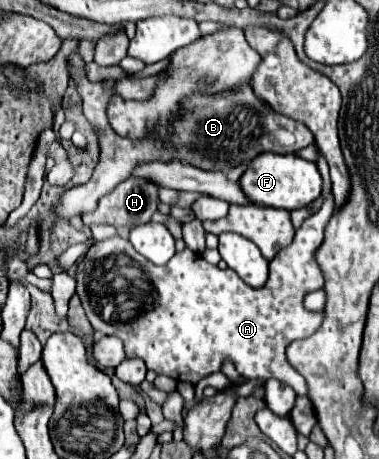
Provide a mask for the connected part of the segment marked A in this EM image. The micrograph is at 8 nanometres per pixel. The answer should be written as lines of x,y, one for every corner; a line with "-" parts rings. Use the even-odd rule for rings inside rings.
329,177
323,187
325,203
323,207
303,221
297,229
293,243
275,255
269,263
269,279
263,287
253,289
243,279
239,279
233,269
219,269
209,265
201,255
185,249
175,253
175,257
163,265
151,265
143,255
139,255
127,239
111,237
105,241
97,241
85,255
85,259
77,265
77,295
85,307
85,313
95,331
103,335
119,337
125,343
127,357
139,357
145,361
147,369
157,375
167,375
175,381
185,381
197,385
201,379
211,373
221,371
225,361
231,361
241,377
245,379
279,379
293,387
299,395
307,395
305,379
285,361
285,347
295,339
305,339
313,335
321,321
323,313
313,313
303,307
303,297
311,291
323,287
323,275
319,265
313,259
313,253
323,241
323,233
327,221
333,215
333,195

